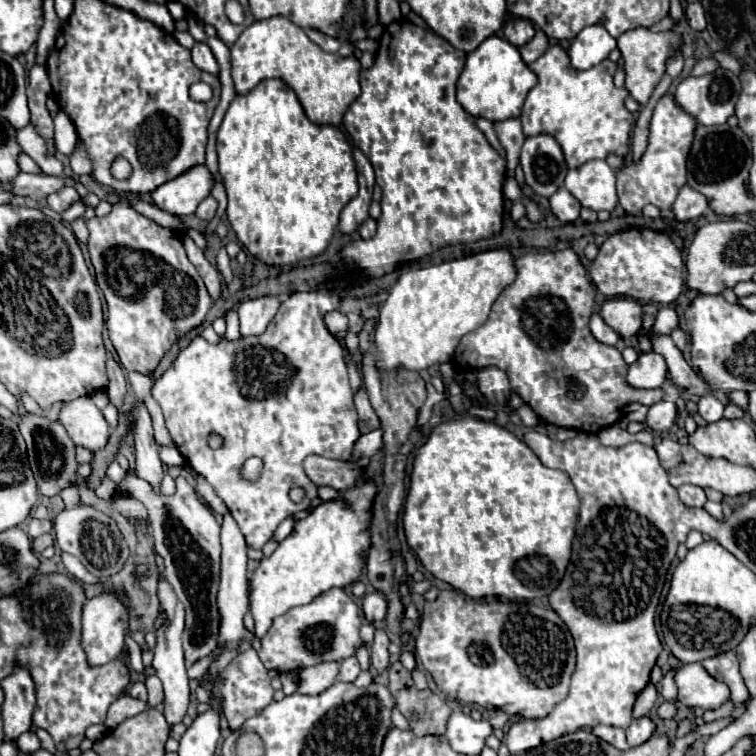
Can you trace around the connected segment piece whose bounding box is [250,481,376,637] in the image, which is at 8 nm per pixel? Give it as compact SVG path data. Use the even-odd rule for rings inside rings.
M366 481L338 491L338 495L338 499L320 503L308 513L308 517L296 521L292 533L278 545L278 549L270 557L264 557L250 573L250 609L258 637L264 637L272 619L286 613L290 607L310 603L332 587L346 587L358 581L370 549L370 521L376 485L374 481Z

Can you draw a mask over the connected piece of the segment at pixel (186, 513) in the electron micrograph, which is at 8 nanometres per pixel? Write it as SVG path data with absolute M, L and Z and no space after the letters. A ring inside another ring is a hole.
M128 473L120 487L124 495L144 501L154 529L154 549L166 563L166 579L172 583L178 599L186 607L186 629L182 635L186 667L210 655L218 643L218 607L216 593L220 583L220 523L212 511L198 499L194 487L182 477L175 479L176 493L172 497L156 495L148 482ZM148 497L148 499L146 499Z

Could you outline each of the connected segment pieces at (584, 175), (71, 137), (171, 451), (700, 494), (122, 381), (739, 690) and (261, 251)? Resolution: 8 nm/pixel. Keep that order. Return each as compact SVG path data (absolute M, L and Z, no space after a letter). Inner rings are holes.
M594 159L578 169L570 169L566 175L566 189L582 203L582 207L594 211L612 211L618 205L616 173L604 159Z
M58 111L58 115L54 117L54 143L56 143L56 149L64 155L72 155L76 141L78 141L78 133L76 133L76 127L74 127L72 119L64 111Z
M160 447L160 459L166 465L184 465L184 457L176 447Z
M682 485L682 487L678 487L678 495L680 495L682 503L688 505L688 507L704 507L704 503L706 503L704 489L696 487L696 485Z
M108 355L106 367L108 367L108 379L110 379L106 393L110 397L110 403L120 409L122 403L124 403L124 395L126 395L126 377L122 373L122 367L114 361L112 355Z
M726 651L722 655L704 659L702 665L706 667L706 671L712 677L716 677L718 681L726 683L732 689L732 697L730 699L736 705L742 703L742 701L746 701L750 697L748 689L744 689L744 681L742 681L742 675L740 675L740 669L738 669L738 659L736 659L734 651Z
M264 79L260 81L252 91L248 91L246 95L236 95L222 119L222 125L218 129L218 161L220 161L220 173L224 177L224 187L226 187L226 193L228 193L228 221L232 225L232 229L236 231L236 237L238 241L252 253L256 255L258 259L262 259L266 265L294 265L298 263L300 259L312 259L316 255L320 255L332 235L334 235L334 229L338 225L338 215L342 211L342 207L358 193L358 181L356 181L356 165L354 165L354 157L352 157L352 145L350 141L346 139L344 131L334 127L334 125L316 125L312 123L304 109L302 109L302 103L298 101L298 95L288 89L288 85L282 81L282 79Z

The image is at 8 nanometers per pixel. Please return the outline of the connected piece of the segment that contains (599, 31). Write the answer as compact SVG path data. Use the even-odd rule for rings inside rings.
M596 23L596 25L584 27L572 39L568 53L574 69L590 69L602 63L612 49L616 49L616 39L606 31L606 27Z

